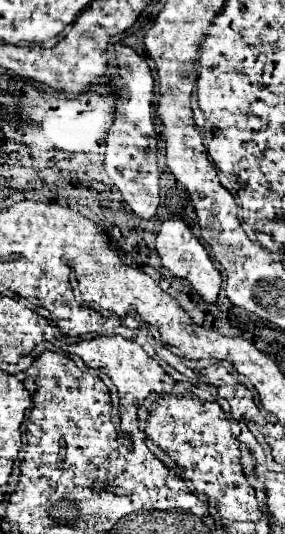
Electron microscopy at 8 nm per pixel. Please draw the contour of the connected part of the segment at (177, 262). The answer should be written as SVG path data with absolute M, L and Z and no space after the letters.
M175 217L163 221L161 231L157 233L157 253L159 253L161 261L163 261L163 267L167 267L173 275L177 275L181 279L187 279L207 303L213 303L217 299L219 289L221 289L221 273L215 269L203 241L197 239L191 233L191 229L189 229L189 225L185 221L175 219Z

